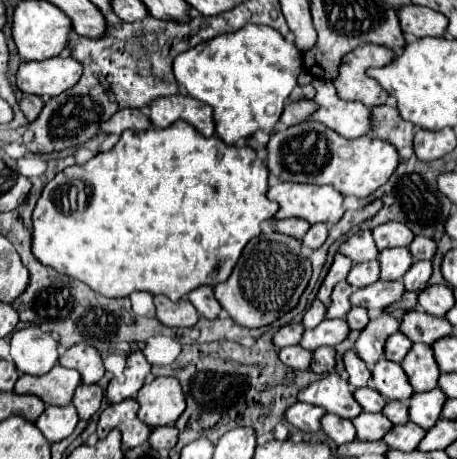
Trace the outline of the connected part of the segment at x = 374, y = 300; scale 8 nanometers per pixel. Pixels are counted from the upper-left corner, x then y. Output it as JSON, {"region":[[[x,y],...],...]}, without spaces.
{"region":[[[374,282],[370,286],[358,288],[352,292],[350,302],[352,306],[362,306],[366,310],[384,310],[390,304],[394,304],[396,300],[400,300],[404,292],[402,282]]]}

